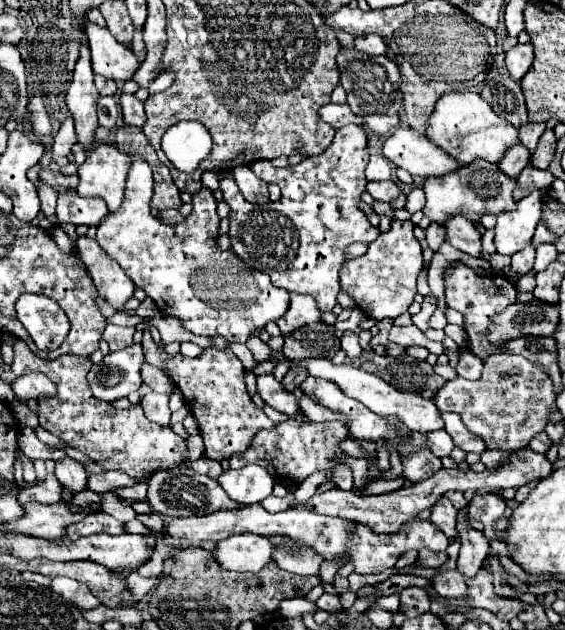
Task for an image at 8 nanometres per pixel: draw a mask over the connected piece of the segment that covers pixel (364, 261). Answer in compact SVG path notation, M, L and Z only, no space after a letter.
M392 220L390 230L382 232L368 244L368 252L360 258L344 262L340 270L342 290L348 292L356 306L370 318L398 318L408 310L416 296L416 278L422 270L422 248L412 234L414 224L410 220Z

